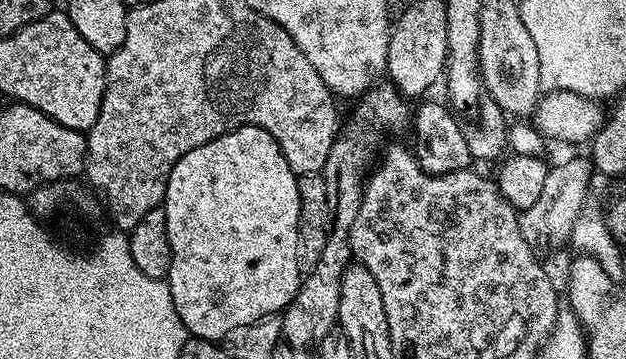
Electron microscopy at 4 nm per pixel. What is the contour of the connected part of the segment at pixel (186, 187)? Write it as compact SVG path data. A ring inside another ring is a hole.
M242 126L231 130L228 134L222 134L217 140L209 140L209 144L201 144L201 148L193 148L193 152L185 152L185 156L177 160L173 172L169 172L167 177L167 191L161 207L165 212L165 228L169 232L171 249L171 267L165 281L169 284L169 292L173 296L173 308L177 308L177 316L181 316L181 324L185 324L190 337L221 340L226 334L233 332L233 328L241 328L241 324L253 324L270 314L279 314L295 299L301 281L301 271L297 264L298 183L299 179L289 168L289 160L285 160L277 140L273 140L269 132L256 126Z

